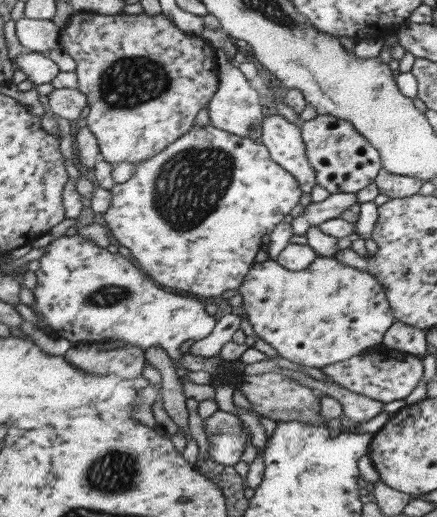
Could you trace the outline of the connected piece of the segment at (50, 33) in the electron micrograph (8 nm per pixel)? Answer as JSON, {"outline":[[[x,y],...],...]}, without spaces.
{"outline":[[[26,16],[17,21],[16,28],[18,40],[28,52],[45,54],[62,46],[61,30],[52,20],[31,19]]]}

